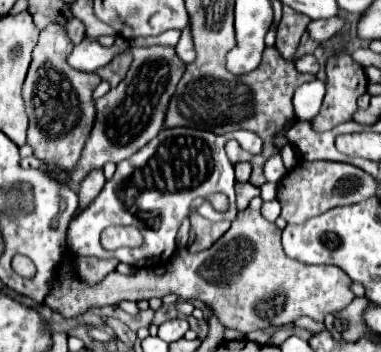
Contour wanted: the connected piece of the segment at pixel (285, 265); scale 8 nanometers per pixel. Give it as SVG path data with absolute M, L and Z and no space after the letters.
M254 198L244 212L238 212L230 230L212 248L198 254L190 254L186 248L178 250L168 262L164 276L156 276L148 268L134 274L110 272L104 280L90 286L80 280L74 268L76 258L66 250L46 302L52 310L70 318L88 308L118 304L122 300L140 302L150 300L152 296L164 298L166 294L178 294L184 300L198 298L212 306L226 328L236 328L244 334L260 328L288 326L300 316L310 316L322 322L328 314L344 310L354 300L354 292L350 290L352 280L348 280L348 274L336 266L306 266L288 258L280 242L282 230L274 222L268 222L260 208L262 198Z

